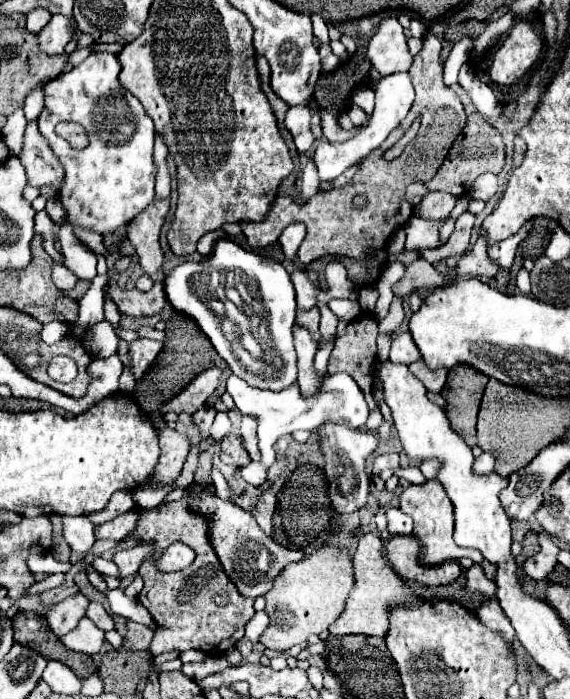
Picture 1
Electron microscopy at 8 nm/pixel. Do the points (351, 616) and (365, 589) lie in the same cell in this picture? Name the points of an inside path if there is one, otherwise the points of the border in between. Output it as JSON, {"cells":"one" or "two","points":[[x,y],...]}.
{"cells":"one","points":[[361,604]]}

